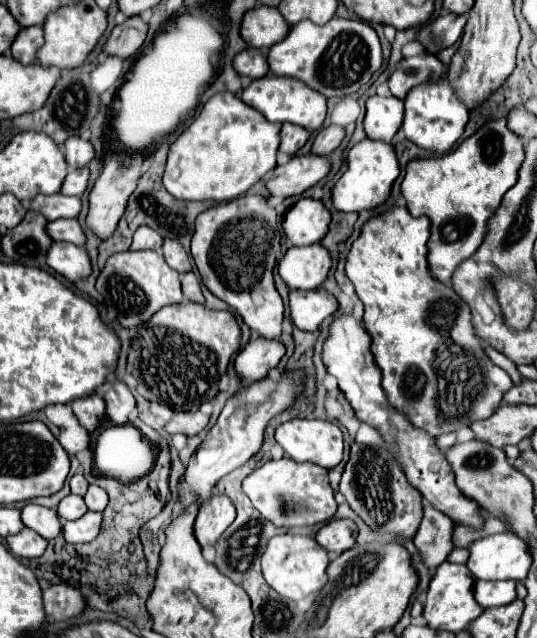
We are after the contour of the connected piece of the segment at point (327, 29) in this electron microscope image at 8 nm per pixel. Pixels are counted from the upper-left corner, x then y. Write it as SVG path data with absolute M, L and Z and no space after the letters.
M333 17L325 25L313 25L311 21L301 21L291 27L289 35L283 41L279 41L277 45L273 45L269 49L269 67L271 67L273 75L295 77L295 79L307 83L309 87L317 89L325 97L345 97L345 95L357 93L365 83L371 81L373 73L379 71L381 65L383 65L383 53L381 53L379 37L377 37L375 29L361 19Z

